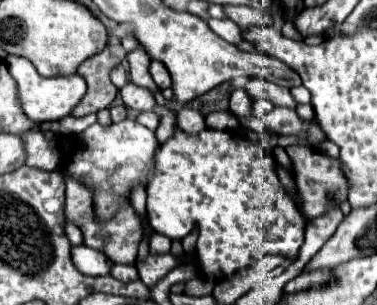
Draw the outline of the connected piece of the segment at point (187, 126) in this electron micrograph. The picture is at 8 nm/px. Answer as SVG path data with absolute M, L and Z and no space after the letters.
M180 108L178 110L178 124L186 134L198 134L206 128L204 116L196 110L190 110L190 108Z

